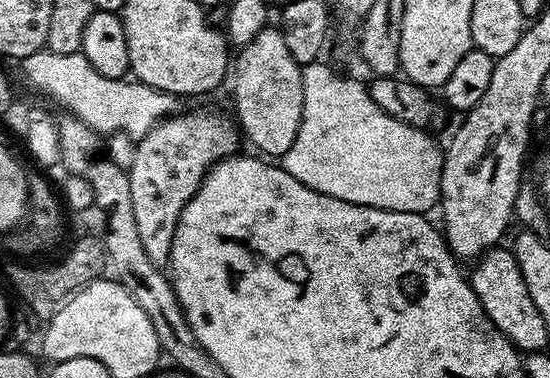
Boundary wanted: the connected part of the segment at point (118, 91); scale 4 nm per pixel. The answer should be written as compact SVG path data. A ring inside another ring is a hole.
M44 47L38 53L22 58L21 65L24 79L37 92L64 105L64 110L79 117L100 135L123 134L138 143L157 122L181 109L176 94L154 89L138 79L109 79L101 75L81 51L73 55L57 55Z

